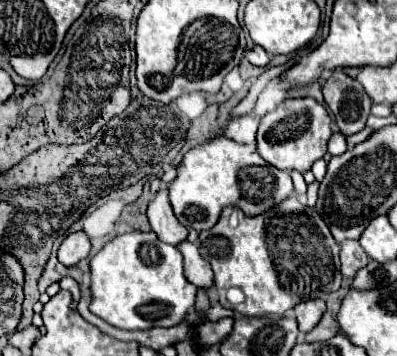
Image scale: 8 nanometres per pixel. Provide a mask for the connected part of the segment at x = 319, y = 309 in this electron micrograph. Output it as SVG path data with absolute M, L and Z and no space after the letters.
M319 298L301 302L299 306L295 306L295 316L297 316L297 322L299 322L299 330L301 332L313 330L319 324L319 320L321 320L325 310L327 310L325 302L319 300Z

